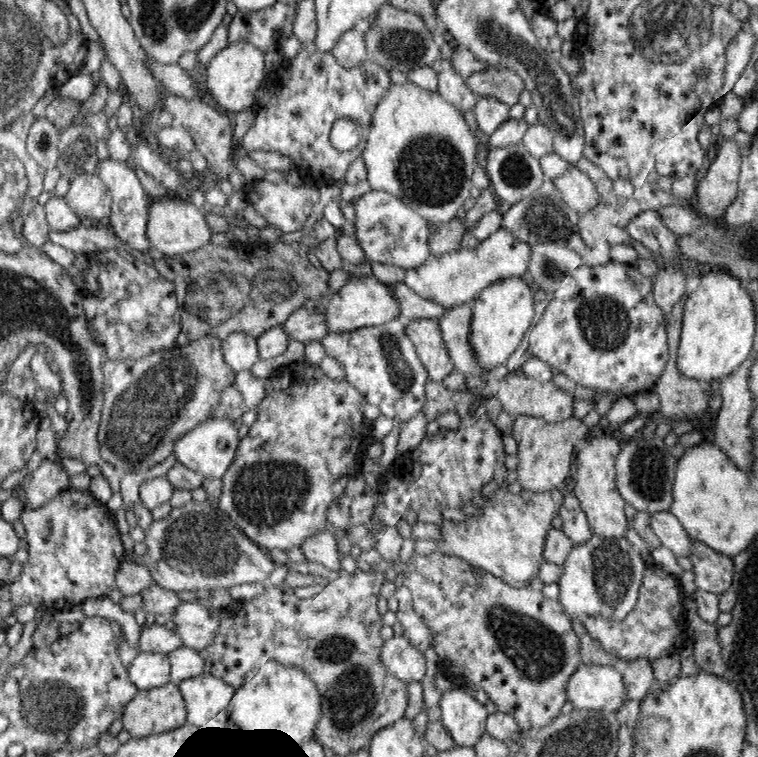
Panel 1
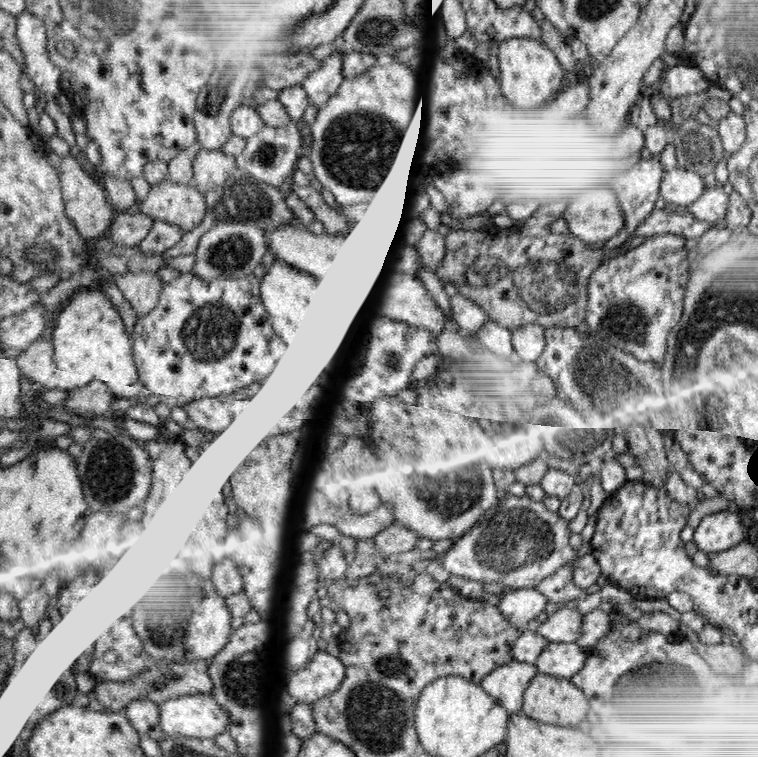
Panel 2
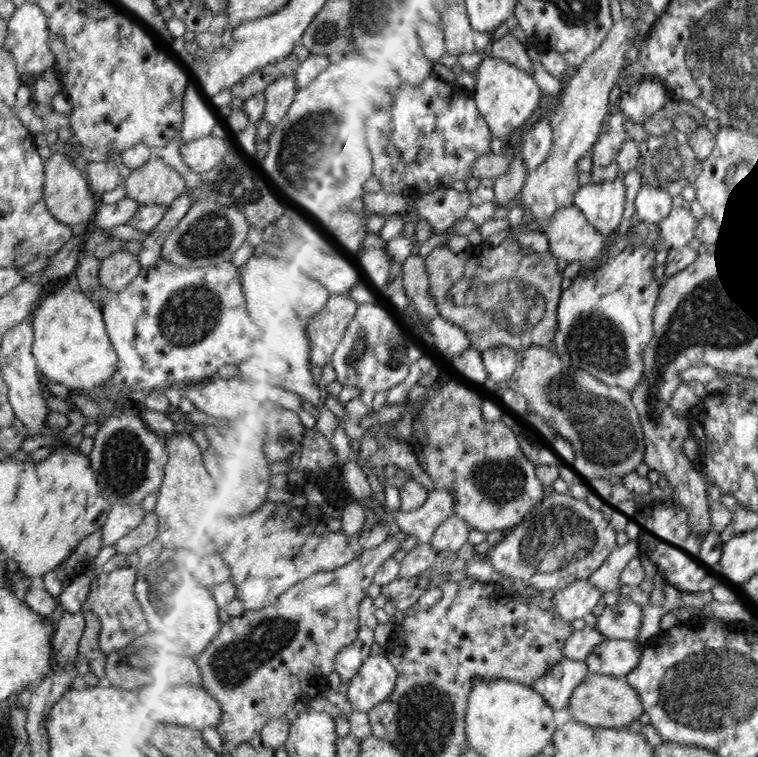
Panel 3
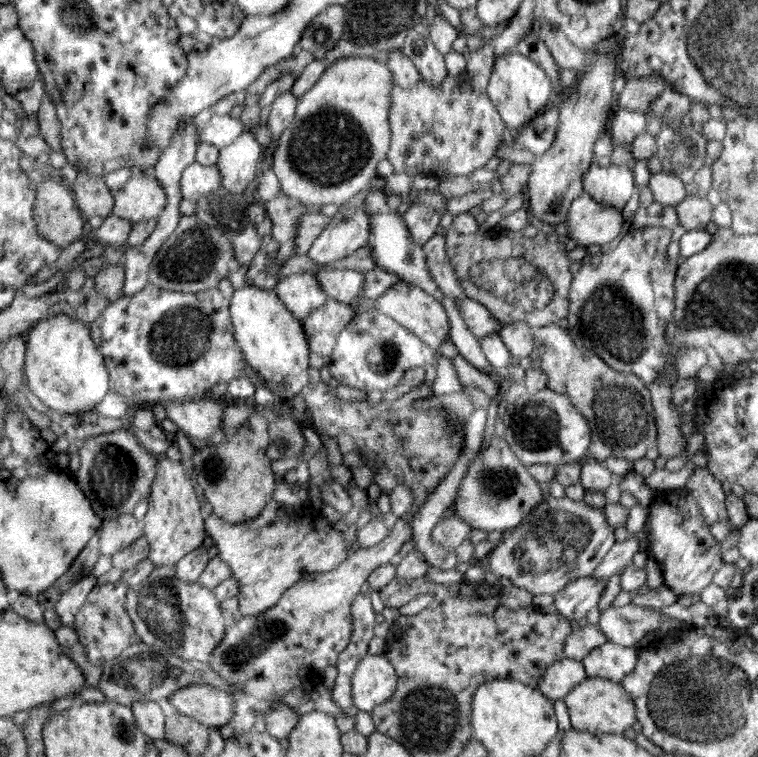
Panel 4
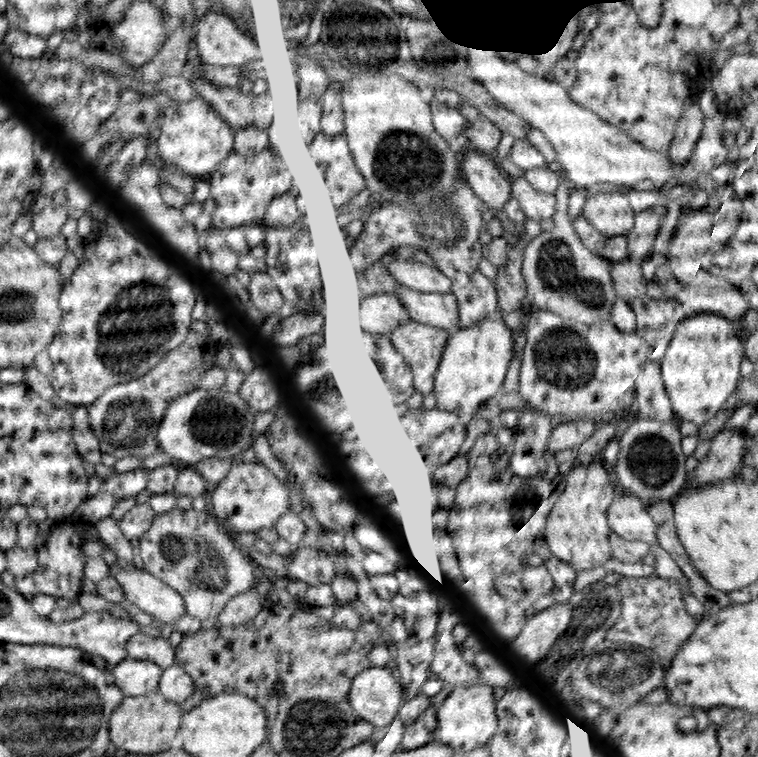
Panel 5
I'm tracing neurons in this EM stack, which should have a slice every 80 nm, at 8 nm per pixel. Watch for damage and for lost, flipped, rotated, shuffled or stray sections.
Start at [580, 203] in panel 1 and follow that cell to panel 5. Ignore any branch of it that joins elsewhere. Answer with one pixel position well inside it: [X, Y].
[537, 207]

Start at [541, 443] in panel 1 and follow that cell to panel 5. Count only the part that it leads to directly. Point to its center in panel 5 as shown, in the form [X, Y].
[496, 518]

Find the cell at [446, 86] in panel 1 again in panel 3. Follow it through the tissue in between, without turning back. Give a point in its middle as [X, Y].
[279, 95]

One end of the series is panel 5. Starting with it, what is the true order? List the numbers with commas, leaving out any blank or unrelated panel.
5, 4, 3, 2, 1

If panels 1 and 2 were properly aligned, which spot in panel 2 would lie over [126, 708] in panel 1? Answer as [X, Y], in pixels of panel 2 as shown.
[579, 695]

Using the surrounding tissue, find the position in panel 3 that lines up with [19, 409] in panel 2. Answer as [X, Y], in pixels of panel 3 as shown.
[37, 404]

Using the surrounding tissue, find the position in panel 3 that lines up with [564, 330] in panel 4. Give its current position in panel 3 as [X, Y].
[550, 350]

